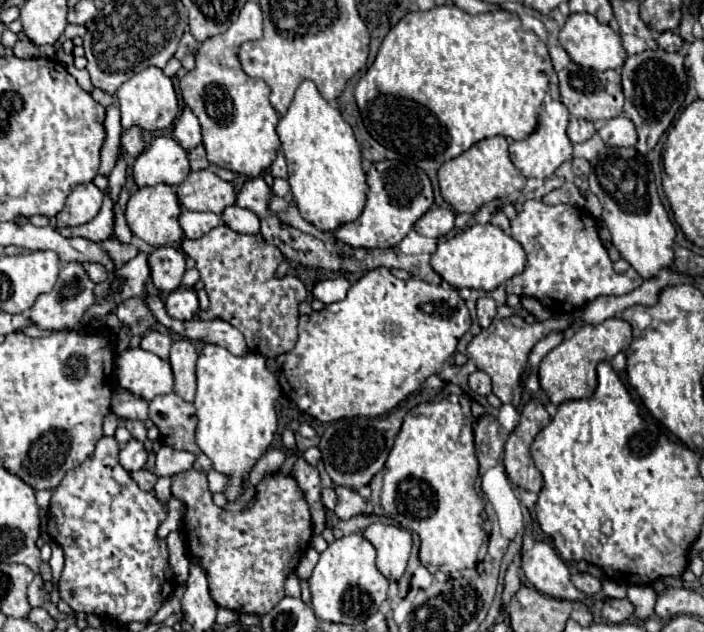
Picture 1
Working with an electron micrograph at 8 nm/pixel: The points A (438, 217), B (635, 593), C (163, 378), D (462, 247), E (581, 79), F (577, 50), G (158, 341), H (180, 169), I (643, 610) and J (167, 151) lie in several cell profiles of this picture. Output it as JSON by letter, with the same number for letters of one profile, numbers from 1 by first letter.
{"A":1,"B":2,"C":3,"D":4,"E":5,"F":6,"G":7,"H":8,"I":2,"J":8}

